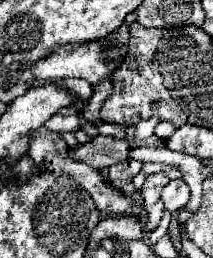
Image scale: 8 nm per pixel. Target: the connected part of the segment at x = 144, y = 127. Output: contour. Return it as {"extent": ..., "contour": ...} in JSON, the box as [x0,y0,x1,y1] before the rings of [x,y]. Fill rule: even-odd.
{"extent":[134,118,160,140],"contour":[[[150,118],[150,120],[144,120],[144,122],[138,122],[136,124],[136,134],[134,134],[134,140],[146,140],[152,136],[152,130],[160,124],[160,118]]]}

